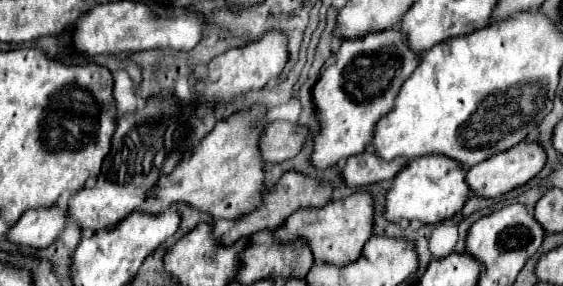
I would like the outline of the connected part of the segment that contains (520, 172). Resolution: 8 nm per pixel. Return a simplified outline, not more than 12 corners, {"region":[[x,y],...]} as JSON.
{"region":[[523,141],[467,173],[475,195],[499,197],[531,181],[545,149]]}

